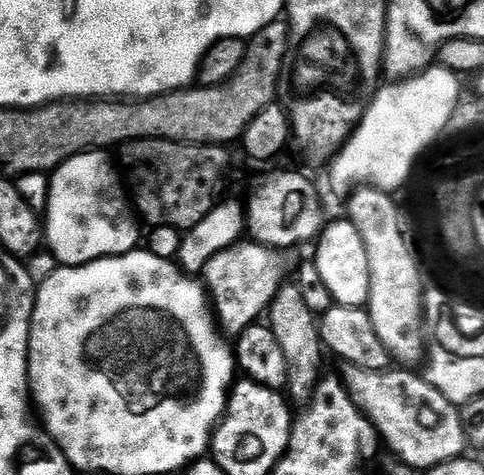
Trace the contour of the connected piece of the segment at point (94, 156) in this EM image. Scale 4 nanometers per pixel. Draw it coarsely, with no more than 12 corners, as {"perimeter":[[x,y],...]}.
{"perimeter":[[101,149],[52,172],[43,239],[78,267],[134,250],[139,223]]}

